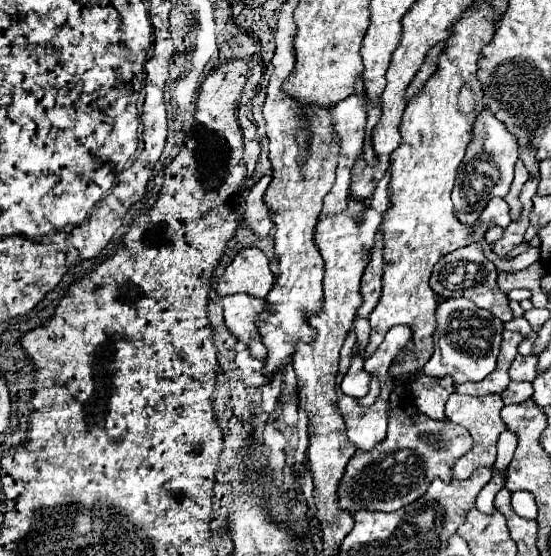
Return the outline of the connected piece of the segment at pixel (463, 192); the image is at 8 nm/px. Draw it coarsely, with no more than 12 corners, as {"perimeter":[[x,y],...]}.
{"perimeter":[[485,107],[453,187],[455,211],[483,209],[513,181],[517,137]]}

